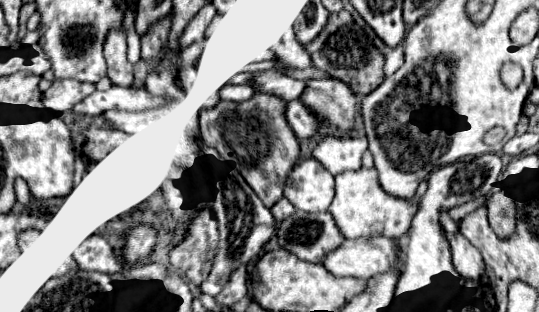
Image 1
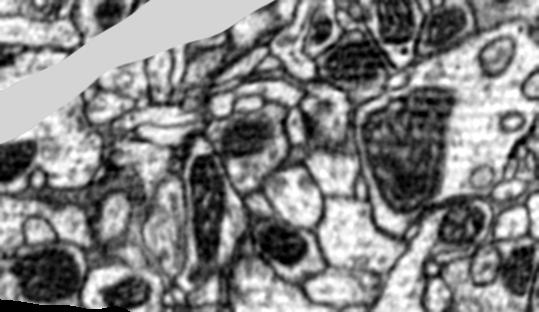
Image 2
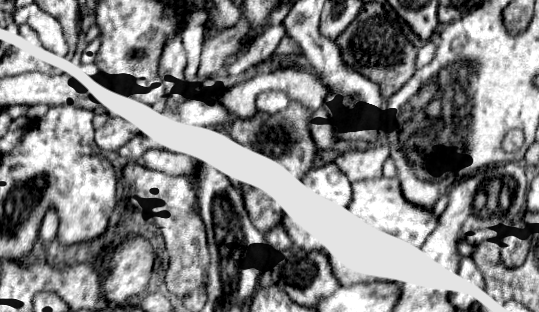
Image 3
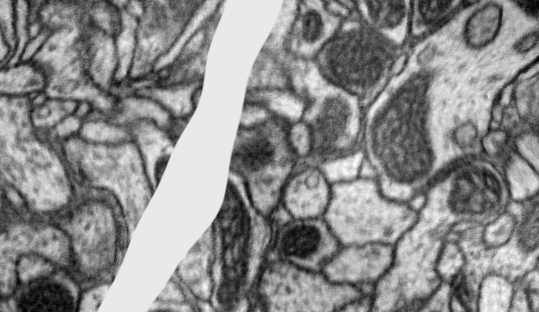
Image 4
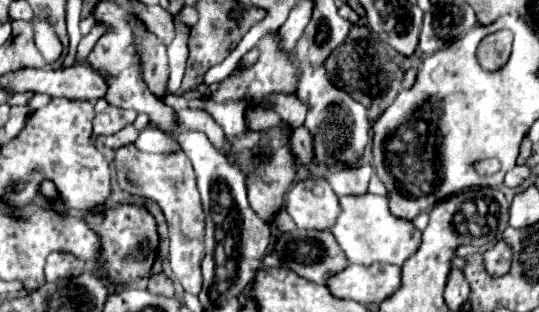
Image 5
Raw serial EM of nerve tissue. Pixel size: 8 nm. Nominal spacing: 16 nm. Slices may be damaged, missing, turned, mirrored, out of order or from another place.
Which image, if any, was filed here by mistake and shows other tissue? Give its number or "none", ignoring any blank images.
none

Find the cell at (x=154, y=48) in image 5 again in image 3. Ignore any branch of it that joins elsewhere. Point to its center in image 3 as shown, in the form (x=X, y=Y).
(x=173, y=62)

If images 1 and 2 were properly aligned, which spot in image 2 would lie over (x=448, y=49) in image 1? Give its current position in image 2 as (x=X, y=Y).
(x=455, y=87)

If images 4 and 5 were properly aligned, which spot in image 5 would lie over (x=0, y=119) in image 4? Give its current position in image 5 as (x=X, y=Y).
(x=60, y=123)

